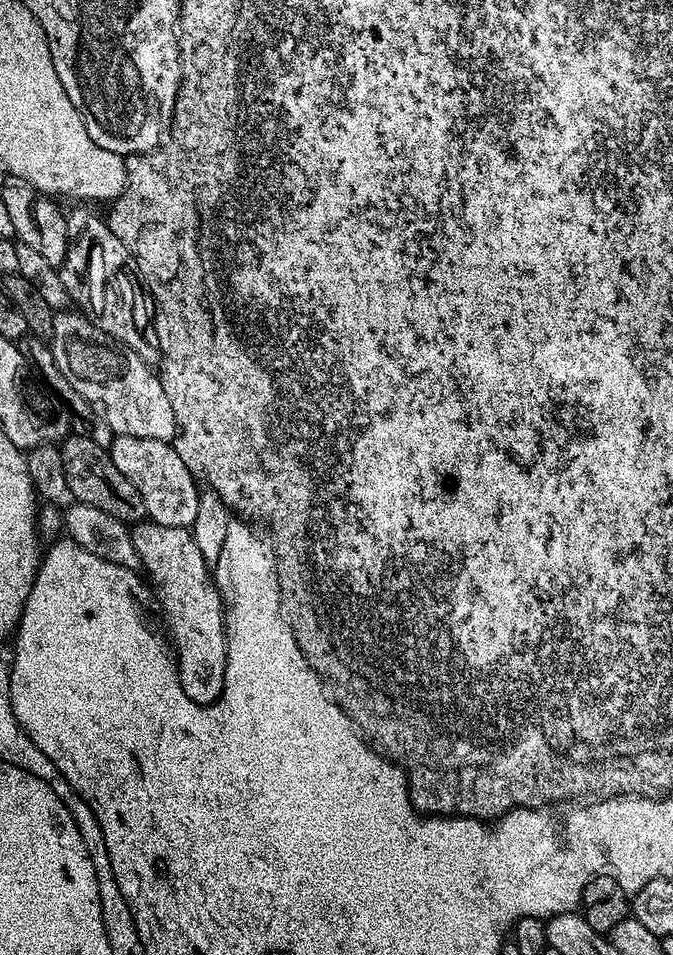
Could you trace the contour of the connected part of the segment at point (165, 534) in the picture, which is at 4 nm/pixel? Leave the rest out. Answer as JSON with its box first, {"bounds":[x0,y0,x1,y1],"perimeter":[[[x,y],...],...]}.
{"bounds":[131,522,226,705],"perimeter":[[[140,522],[131,529],[134,550],[138,550],[140,568],[148,571],[148,576],[160,589],[156,596],[160,599],[160,612],[164,615],[163,627],[176,658],[176,670],[182,690],[193,702],[215,705],[224,689],[226,674],[226,634],[224,633],[224,601],[220,598],[220,589],[214,583],[210,566],[202,558],[201,551],[195,546],[191,531],[174,526],[158,526],[151,522]]]}

